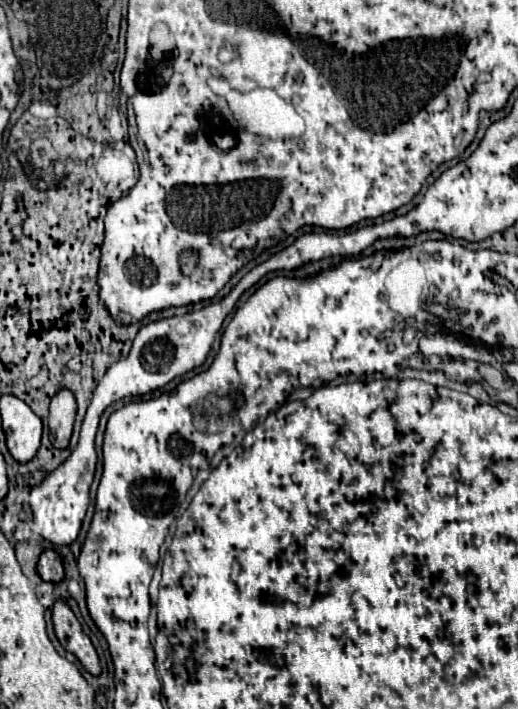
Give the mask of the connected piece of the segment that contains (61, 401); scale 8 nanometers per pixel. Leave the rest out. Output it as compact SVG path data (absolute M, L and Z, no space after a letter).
M67 388L59 390L53 396L51 406L49 406L49 430L53 436L55 448L69 446L69 438L71 438L73 422L75 422L75 412L77 412L75 396Z

